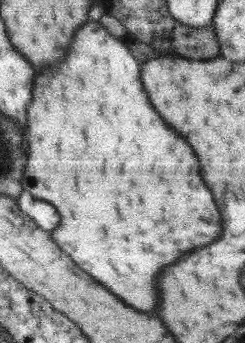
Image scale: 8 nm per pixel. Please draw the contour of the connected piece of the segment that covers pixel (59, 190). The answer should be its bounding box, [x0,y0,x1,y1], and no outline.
[23,22,221,312]

